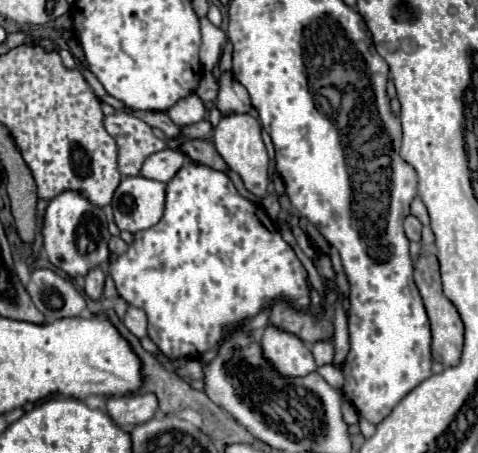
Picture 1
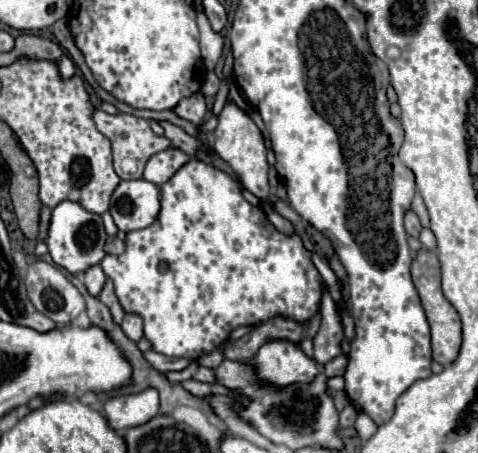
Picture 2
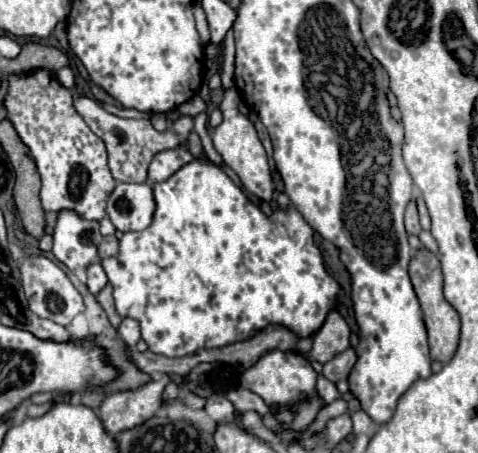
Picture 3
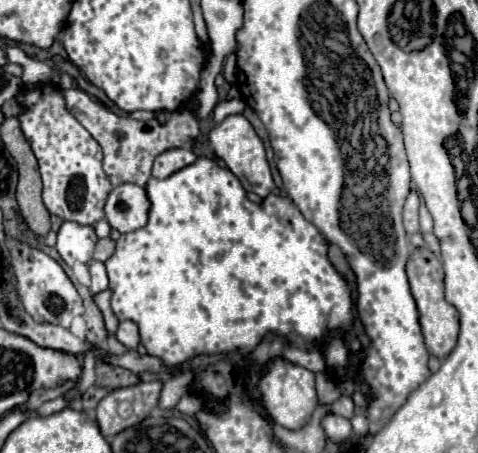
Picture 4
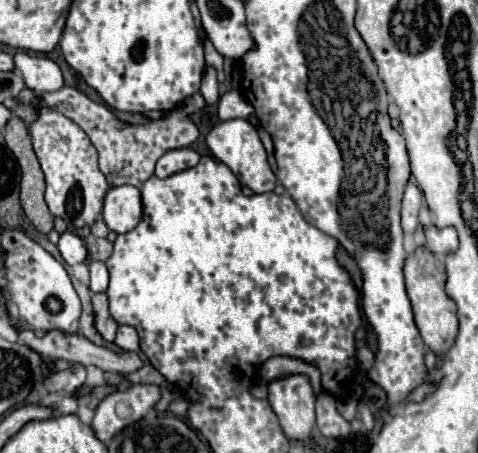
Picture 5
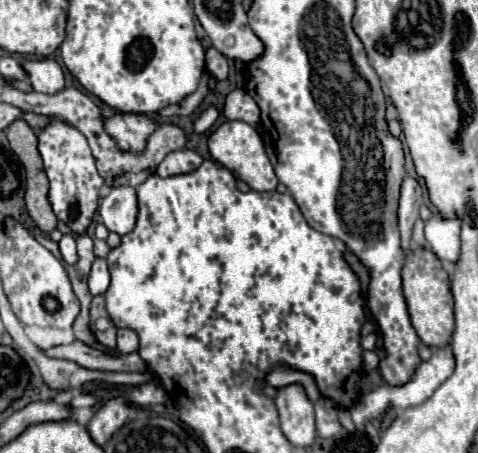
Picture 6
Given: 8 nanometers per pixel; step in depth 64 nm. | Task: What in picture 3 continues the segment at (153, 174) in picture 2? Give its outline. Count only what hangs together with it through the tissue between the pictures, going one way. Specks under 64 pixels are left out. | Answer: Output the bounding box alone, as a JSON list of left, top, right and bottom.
[148,146,194,182]

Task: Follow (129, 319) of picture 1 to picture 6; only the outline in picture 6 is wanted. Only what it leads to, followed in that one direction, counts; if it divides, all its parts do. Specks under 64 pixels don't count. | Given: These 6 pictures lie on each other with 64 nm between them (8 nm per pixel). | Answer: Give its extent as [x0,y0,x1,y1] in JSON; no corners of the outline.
[118,330,138,354]

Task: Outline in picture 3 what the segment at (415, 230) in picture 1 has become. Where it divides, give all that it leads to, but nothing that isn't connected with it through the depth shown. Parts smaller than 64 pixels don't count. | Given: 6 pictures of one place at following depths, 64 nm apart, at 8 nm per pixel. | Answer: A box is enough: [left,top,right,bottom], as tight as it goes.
[406,198,420,234]

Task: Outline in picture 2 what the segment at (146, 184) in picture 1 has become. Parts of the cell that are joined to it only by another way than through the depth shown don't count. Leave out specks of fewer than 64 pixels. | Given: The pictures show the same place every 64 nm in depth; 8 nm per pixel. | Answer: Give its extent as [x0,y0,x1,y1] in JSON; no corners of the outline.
[110,180,160,232]

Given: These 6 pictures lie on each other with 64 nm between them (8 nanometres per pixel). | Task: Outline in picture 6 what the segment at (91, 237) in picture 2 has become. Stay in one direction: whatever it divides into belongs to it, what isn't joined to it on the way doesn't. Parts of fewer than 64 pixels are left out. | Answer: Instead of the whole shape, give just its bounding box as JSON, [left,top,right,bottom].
[58,234,78,264]

